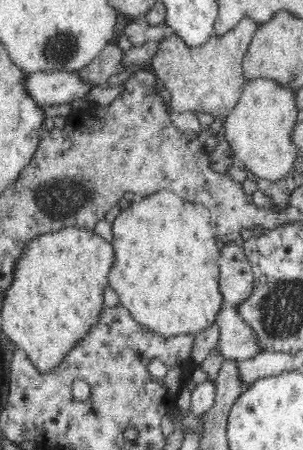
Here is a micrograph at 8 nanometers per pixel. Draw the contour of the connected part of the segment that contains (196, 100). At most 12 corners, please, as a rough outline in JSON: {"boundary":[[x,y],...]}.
{"boundary":[[258,24],[190,48],[161,38],[152,69],[170,111],[223,121],[238,104]]}

